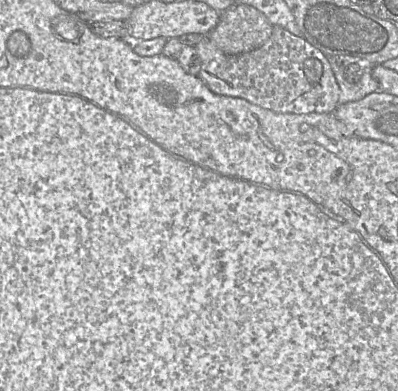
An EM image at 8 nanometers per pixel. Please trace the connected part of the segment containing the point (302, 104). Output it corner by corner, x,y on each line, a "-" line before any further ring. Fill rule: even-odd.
273,25
271,36
262,46
250,52
236,54
236,55
227,54
223,52
221,49
219,49
214,43
212,43
208,37
203,37
202,40
197,45
195,45
195,49
201,60
201,70
197,76
215,94
242,98
262,108
277,113
287,113
287,114
334,113
334,111
337,109
339,105
340,89
327,57
319,49
311,45
303,37
296,36
292,34
290,31
287,31
286,29
278,25

